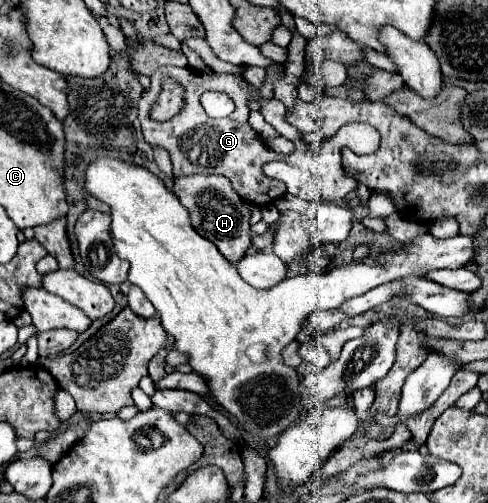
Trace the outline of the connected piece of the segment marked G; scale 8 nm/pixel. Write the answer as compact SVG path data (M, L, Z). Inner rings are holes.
M177 66L157 68L157 72L153 72L153 76L151 76L151 86L147 90L143 90L143 94L141 94L139 122L143 128L145 142L169 152L175 178L187 176L187 174L221 174L221 176L229 178L233 190L245 202L255 204L255 206L265 206L265 204L279 200L285 194L283 182L277 182L263 174L263 166L271 160L279 160L281 156L275 154L267 144L263 144L247 122L247 118L249 118L249 108L247 108L249 94L245 92L247 86L251 86L251 84L247 84L243 78L231 76L231 74L199 74L193 68L177 68ZM165 76L171 76L185 86L185 106L175 118L171 118L167 122L153 122L149 118L149 108L153 104L153 100L157 98L157 94L161 92L161 82ZM205 90L219 90L219 92L225 92L227 96L231 96L231 100L235 102L235 112L231 116L219 118L219 120L209 118L199 102L199 98Z

